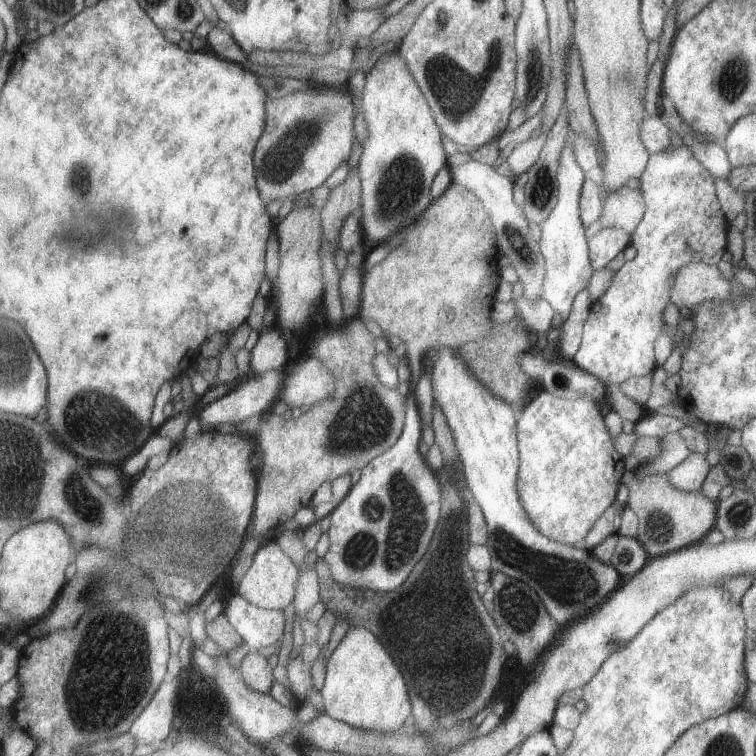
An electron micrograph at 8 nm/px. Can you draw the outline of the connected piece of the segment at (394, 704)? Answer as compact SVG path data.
M364 626L350 628L334 650L322 694L330 716L364 730L398 732L406 727L408 718L414 714L404 672L378 636Z

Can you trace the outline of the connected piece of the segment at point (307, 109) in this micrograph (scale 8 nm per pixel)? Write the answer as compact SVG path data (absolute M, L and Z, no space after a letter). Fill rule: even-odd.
M312 82L308 90L292 92L279 98L268 98L268 126L259 142L256 153L256 166L261 193L266 202L293 199L298 194L312 192L320 186L327 185L328 180L336 174L336 170L352 160L352 148L358 144L356 136L356 105L352 87L319 84Z

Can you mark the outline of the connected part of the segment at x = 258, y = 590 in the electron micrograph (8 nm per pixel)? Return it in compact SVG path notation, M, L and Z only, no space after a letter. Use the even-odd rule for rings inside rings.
M274 538L264 543L255 554L255 561L250 567L250 572L248 572L236 591L259 607L265 609L285 609L292 602L294 603L301 573L301 568L296 564L295 559Z

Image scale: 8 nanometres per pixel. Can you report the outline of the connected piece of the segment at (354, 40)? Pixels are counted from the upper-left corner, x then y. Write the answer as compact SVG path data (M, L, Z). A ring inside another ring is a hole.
M348 10L349 25L346 32L339 37L338 47L357 48L364 37L373 37L389 18L384 17L384 10Z

